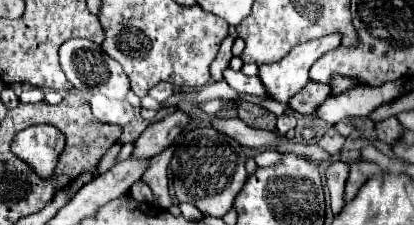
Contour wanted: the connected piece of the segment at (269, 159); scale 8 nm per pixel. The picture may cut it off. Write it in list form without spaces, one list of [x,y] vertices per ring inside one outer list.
[[[264,150],[264,152],[258,152],[256,156],[254,156],[254,160],[256,160],[256,164],[258,166],[272,166],[272,164],[276,164],[278,162],[278,154],[276,154],[276,150]]]

